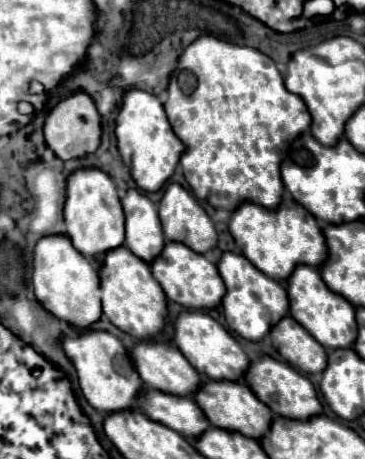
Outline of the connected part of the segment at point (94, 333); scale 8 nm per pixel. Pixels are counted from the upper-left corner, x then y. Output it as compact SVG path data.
M86 330L78 336L64 334L60 344L66 358L74 364L80 390L92 408L100 412L116 412L116 408L132 406L132 400L136 400L136 392L140 392L144 384L140 376L136 376L132 360L128 360L128 352L116 336L104 330Z

